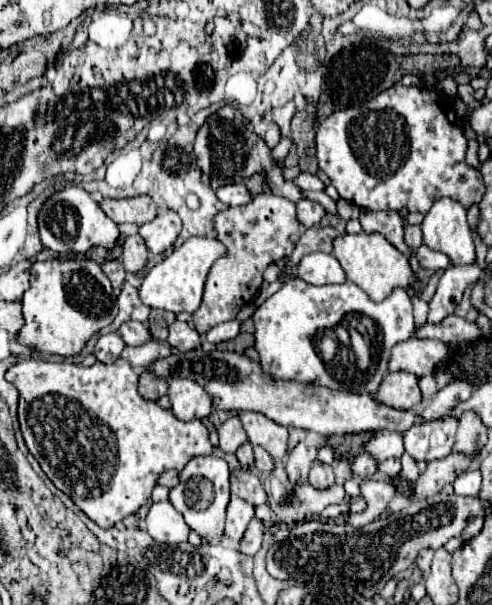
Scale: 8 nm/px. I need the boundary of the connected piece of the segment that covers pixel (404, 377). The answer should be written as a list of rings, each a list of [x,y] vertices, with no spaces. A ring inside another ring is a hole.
[[[406,371],[388,373],[376,393],[376,399],[384,405],[392,405],[394,409],[412,409],[422,401],[418,379],[420,377]]]

